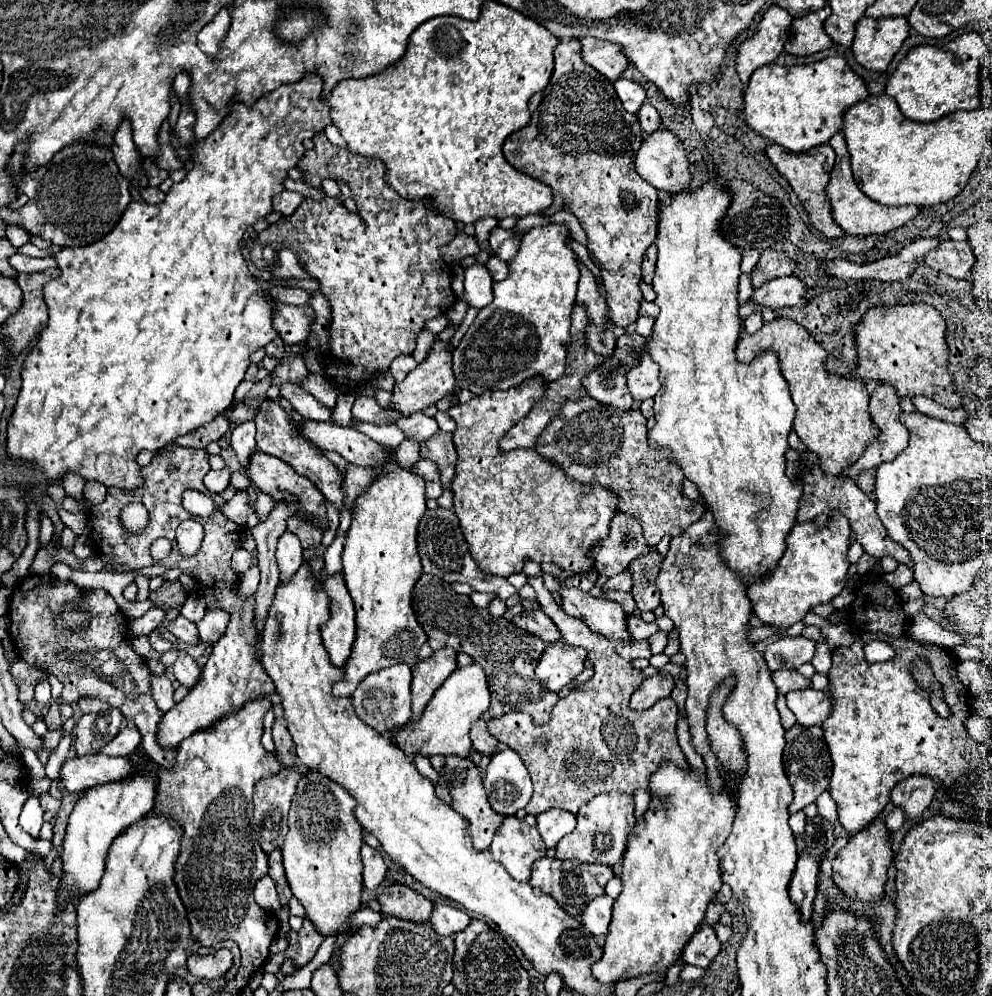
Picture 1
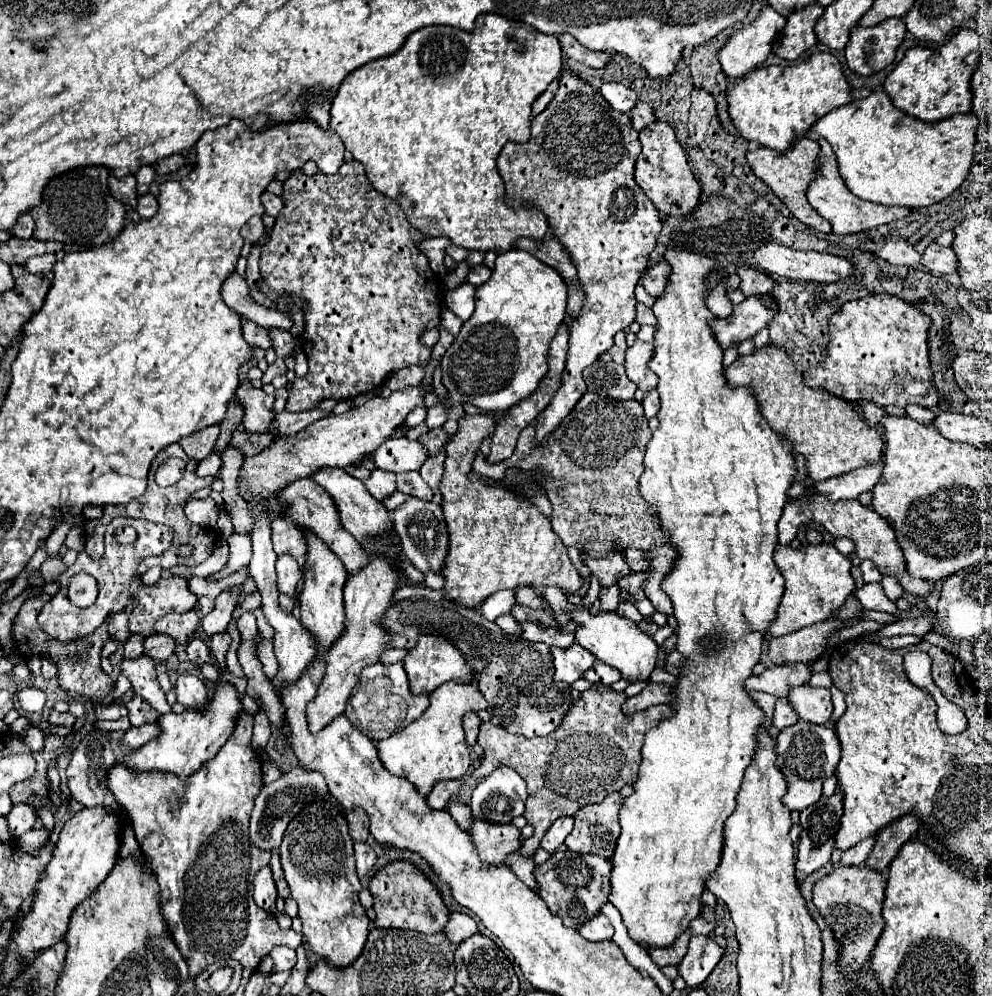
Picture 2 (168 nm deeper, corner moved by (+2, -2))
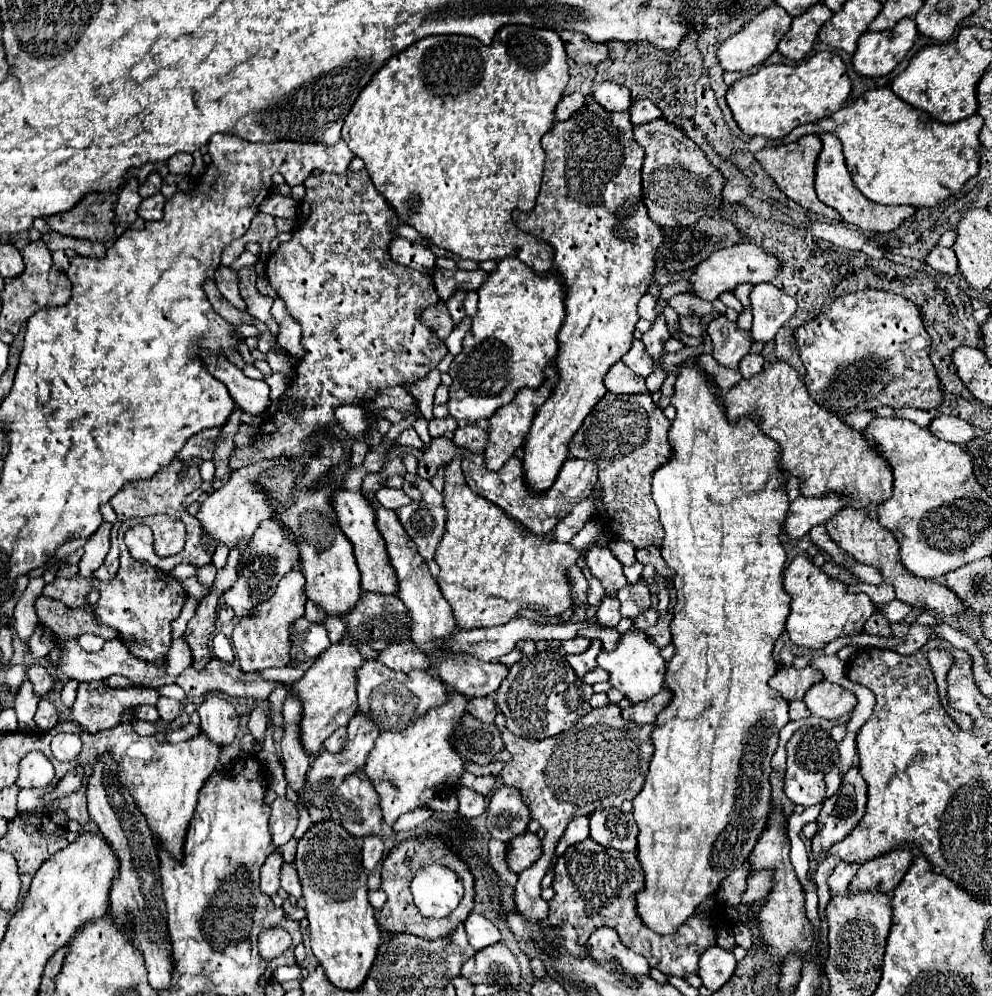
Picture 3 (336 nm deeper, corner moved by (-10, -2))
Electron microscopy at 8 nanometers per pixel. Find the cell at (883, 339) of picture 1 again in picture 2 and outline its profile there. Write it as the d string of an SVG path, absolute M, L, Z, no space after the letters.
M872 294L866 298L850 300L830 318L826 360L818 366L804 370L804 382L810 388L826 390L832 396L848 400L852 404L874 402L876 406L894 404L900 408L906 408L908 404L918 404L924 408L932 408L938 404L938 390L932 382L932 370L928 362L928 326L930 318L926 314L892 294Z

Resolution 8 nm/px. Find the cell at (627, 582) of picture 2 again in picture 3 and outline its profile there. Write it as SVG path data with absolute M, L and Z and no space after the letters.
M636 562L634 566L626 566L624 576L626 576L628 584L638 584L642 580L642 570L644 570L644 566L640 562Z

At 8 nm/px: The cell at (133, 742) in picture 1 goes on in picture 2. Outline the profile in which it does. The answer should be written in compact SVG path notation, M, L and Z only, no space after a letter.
M144 724L144 726L138 726L138 728L130 728L126 734L124 734L124 744L130 746L132 750L144 746L146 742L158 738L158 734L162 732L162 728L158 724Z

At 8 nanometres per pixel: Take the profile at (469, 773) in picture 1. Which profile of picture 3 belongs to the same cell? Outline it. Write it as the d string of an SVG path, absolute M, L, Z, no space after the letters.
M526 830L526 834L518 834L510 840L508 848L506 848L506 864L512 872L522 872L526 866L530 866L532 862L536 862L542 854L540 848L540 838Z

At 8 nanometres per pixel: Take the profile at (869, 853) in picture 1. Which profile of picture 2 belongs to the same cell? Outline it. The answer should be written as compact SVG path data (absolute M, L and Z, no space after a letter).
M840 866L828 876L818 880L812 890L812 902L820 916L830 924L834 940L838 944L838 970L844 980L850 980L858 970L862 970L878 942L884 928L882 900L884 900L886 880L880 872L864 866Z

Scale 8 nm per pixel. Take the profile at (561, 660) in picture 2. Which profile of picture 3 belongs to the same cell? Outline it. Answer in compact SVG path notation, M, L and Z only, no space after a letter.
M592 640L592 644L588 646L586 652L574 654L574 656L566 656L566 660L570 662L570 666L574 668L574 672L576 672L578 678L584 678L590 670L596 668L596 654L598 654L600 646L602 646L600 640Z

